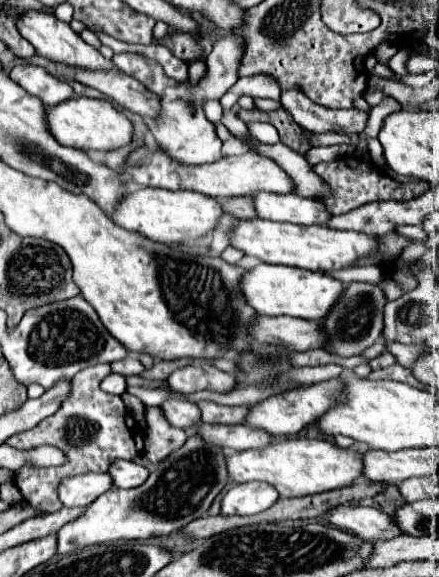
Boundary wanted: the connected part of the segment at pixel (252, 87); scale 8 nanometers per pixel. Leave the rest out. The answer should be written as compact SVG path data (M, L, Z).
M246 76L246 78L238 78L238 82L232 86L232 90L226 92L226 94L220 98L222 108L224 108L224 110L230 110L242 94L278 100L281 95L281 89L280 86L276 84L276 80L272 80L270 76Z

